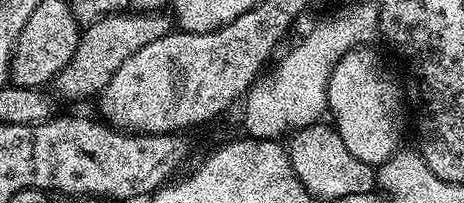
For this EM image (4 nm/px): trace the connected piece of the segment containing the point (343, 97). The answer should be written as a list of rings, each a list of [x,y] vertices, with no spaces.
[[[357,47],[345,54],[332,70],[332,76],[328,80],[327,86],[327,109],[330,119],[333,119],[333,127],[339,132],[340,138],[345,142],[345,147],[349,153],[365,164],[378,166],[390,160],[396,152],[400,151],[399,135],[403,132],[403,108],[405,112],[405,96],[399,88],[390,80],[383,76],[383,68],[379,65],[379,60],[370,52],[371,48]]]

